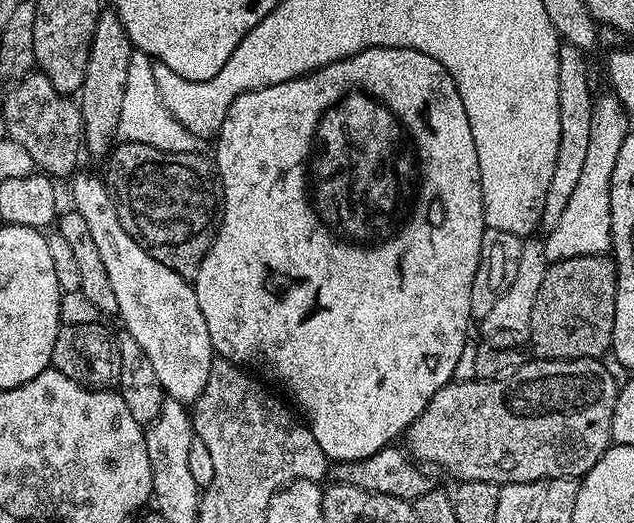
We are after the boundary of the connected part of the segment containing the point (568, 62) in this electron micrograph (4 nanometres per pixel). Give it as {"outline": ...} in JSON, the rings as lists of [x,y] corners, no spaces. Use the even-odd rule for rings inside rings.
{"outline":[[[562,42],[558,48],[558,67],[560,68],[560,152],[556,152],[556,168],[552,168],[552,180],[548,180],[548,192],[544,196],[544,212],[540,219],[543,231],[556,228],[572,191],[584,172],[584,160],[588,160],[588,136],[592,132],[592,120],[596,99],[590,95],[590,70],[586,67],[587,55],[572,44]]]}

